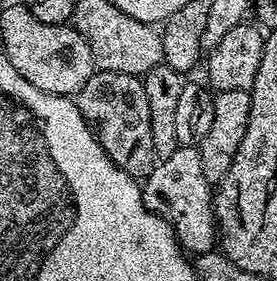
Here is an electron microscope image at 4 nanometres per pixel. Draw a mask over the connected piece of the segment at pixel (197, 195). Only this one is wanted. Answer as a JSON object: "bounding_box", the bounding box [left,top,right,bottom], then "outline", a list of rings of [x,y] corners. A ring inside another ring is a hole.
{"bounding_box":[141,146,219,256],"outline":[[[178,146],[171,156],[160,159],[157,167],[143,180],[141,198],[145,207],[165,218],[177,234],[182,250],[193,256],[211,252],[219,242],[217,214],[213,211],[214,187],[203,176],[201,151],[195,146]]]}

